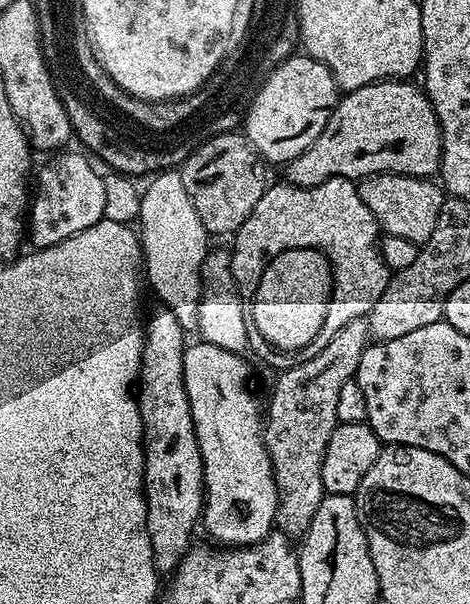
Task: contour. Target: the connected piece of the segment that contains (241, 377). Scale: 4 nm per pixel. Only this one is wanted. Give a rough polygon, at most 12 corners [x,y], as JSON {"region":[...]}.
{"region":[[197,340],[184,382],[202,529],[257,545],[280,506],[241,354]]}

